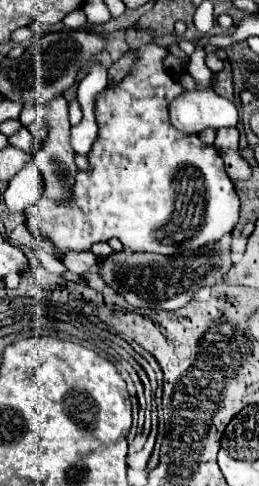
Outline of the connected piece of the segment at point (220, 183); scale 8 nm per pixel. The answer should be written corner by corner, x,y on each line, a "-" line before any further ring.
147,42
135,50
135,62
129,74
119,84
107,86
95,98
99,134
87,154
89,168
77,170
75,186
63,200
47,200
47,196
41,194
25,212
29,230
39,240
47,240
59,258
67,252
91,250
93,244
111,238
121,240
121,244
133,252
179,254
221,240
235,228
239,220
239,198
223,168
223,158
215,146
205,144
197,134
179,132
169,122
169,102
185,90
177,78
165,70
163,60
167,54
169,50
155,42

